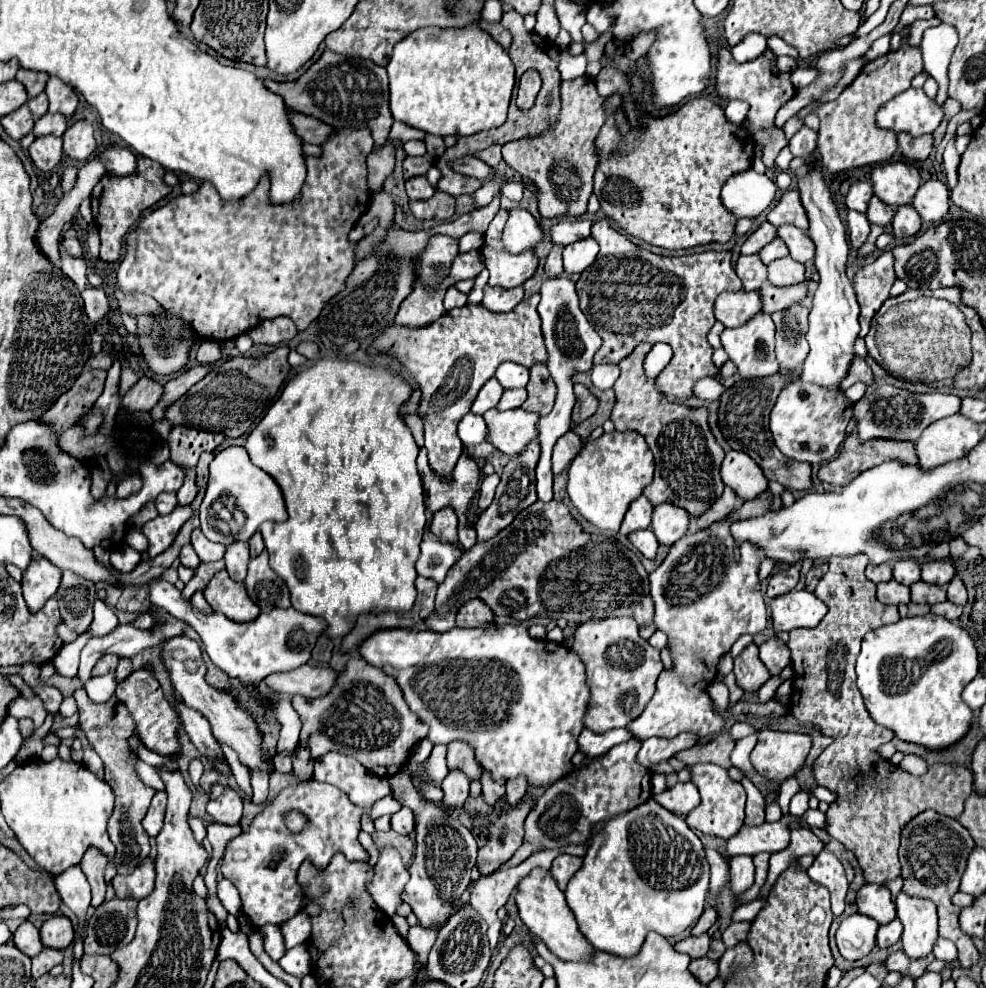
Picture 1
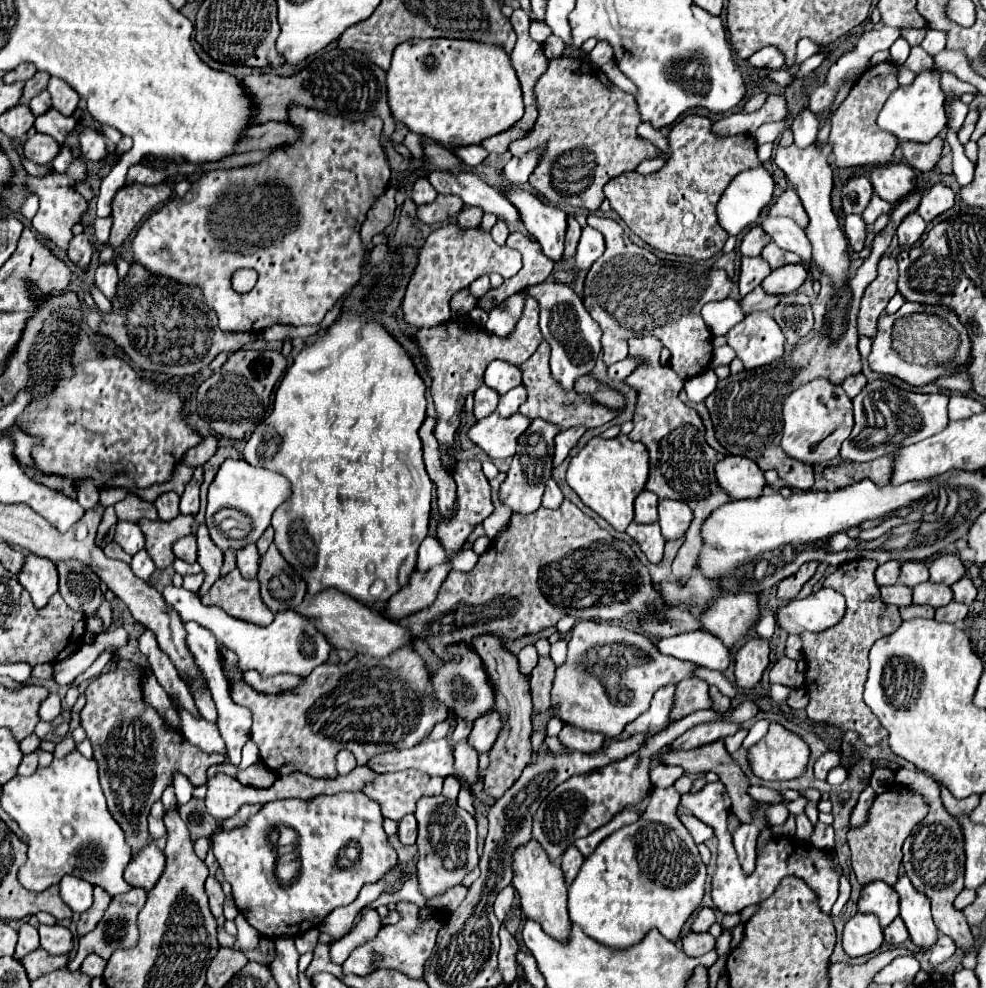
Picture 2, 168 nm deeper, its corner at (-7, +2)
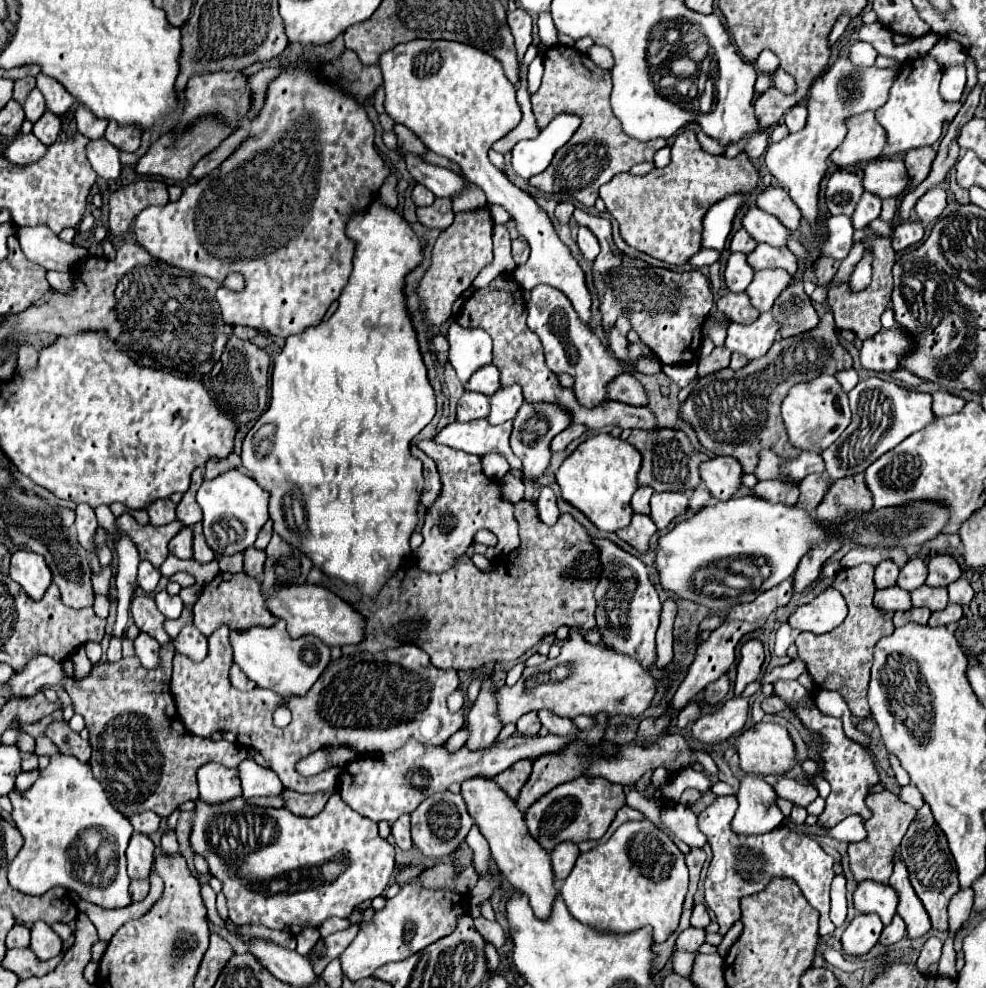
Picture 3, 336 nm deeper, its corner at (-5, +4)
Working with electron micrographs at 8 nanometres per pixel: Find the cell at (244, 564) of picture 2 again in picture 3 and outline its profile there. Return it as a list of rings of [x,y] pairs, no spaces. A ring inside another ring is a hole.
[[[249,547],[243,555],[245,555],[245,573],[251,577],[259,577],[265,565],[265,551]]]

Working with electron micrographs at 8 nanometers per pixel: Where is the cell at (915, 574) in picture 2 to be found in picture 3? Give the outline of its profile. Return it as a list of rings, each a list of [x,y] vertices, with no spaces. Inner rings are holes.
[[[913,557],[913,559],[901,569],[897,585],[899,585],[901,589],[905,589],[905,591],[911,593],[911,591],[915,591],[917,587],[921,587],[921,585],[925,583],[925,579],[927,579],[927,565],[925,565],[925,561],[919,559],[919,557]]]

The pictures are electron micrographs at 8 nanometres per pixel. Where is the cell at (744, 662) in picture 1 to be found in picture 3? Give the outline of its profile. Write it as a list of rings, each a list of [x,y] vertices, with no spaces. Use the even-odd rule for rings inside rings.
[[[749,639],[741,647],[741,661],[737,665],[737,681],[735,681],[735,693],[737,695],[743,693],[743,689],[751,681],[759,679],[763,659],[765,659],[765,651],[763,651],[763,643],[759,639]]]

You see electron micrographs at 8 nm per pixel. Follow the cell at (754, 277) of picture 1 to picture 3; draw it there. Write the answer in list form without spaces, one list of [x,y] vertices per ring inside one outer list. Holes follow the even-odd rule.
[[[731,253],[725,269],[725,285],[733,293],[741,293],[753,279],[753,269],[747,267],[747,257],[743,253]]]

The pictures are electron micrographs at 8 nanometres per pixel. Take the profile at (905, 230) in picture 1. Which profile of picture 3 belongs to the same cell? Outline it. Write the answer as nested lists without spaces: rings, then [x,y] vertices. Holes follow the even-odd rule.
[[[903,221],[893,231],[893,249],[905,251],[911,245],[919,243],[923,239],[923,225],[919,221]]]

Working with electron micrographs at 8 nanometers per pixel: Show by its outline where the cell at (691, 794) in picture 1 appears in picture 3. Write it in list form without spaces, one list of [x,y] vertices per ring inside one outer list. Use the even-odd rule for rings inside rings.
[[[717,797],[713,805],[709,805],[699,815],[699,829],[707,835],[707,841],[713,849],[713,859],[705,879],[705,903],[715,913],[719,923],[719,935],[725,935],[735,921],[739,921],[739,901],[747,895],[755,895],[765,891],[771,879],[785,877],[793,879],[803,891],[805,899],[815,907],[821,915],[819,919],[819,935],[831,935],[835,925],[829,919],[829,887],[833,881],[833,857],[827,855],[817,841],[799,833],[793,825],[781,823],[773,831],[765,835],[755,835],[753,841],[741,837],[731,831],[731,819],[737,811],[735,797]]]

